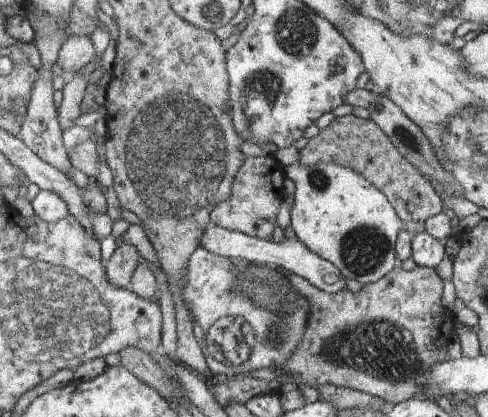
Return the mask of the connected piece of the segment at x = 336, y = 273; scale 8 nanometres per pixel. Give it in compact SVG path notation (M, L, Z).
M211 222L205 230L205 234L201 236L201 246L207 248L210 252L228 258L246 259L261 265L270 264L273 268L280 267L288 273L301 276L310 284L327 292L327 294L333 295L346 289L347 278L341 274L340 270L336 269L335 264L316 254L305 242L298 238L286 238L282 242L276 243L268 239L253 237L240 231L231 231Z

